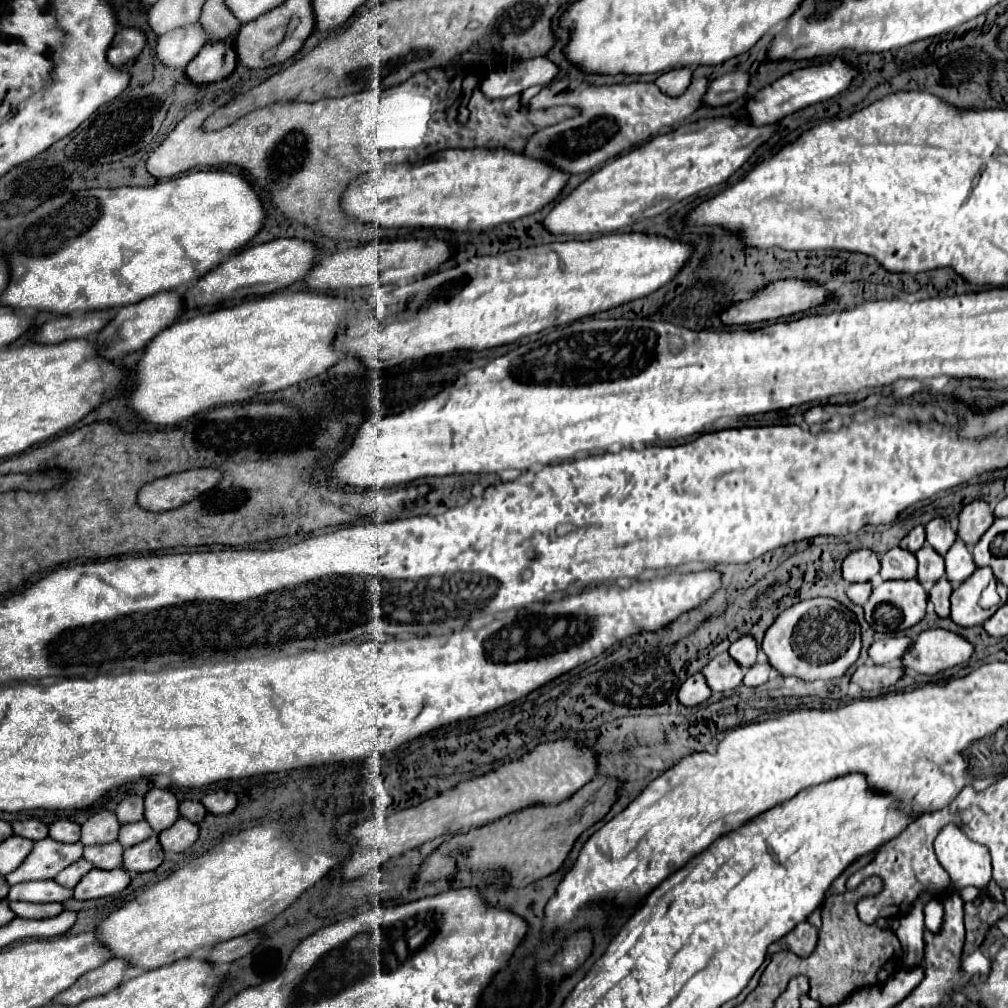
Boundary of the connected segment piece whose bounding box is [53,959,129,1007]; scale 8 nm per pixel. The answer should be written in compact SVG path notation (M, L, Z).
M109 959L105 961L101 967L87 971L83 977L79 977L79 981L75 981L75 985L71 985L71 989L59 993L59 997L55 997L53 1003L65 1005L65 1007L75 1007L79 1003L83 1003L85 999L91 999L95 995L105 995L111 989L115 989L125 973L129 965L123 959Z

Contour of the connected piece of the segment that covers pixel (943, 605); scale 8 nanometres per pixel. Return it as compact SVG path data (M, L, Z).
M943 577L933 585L933 589L929 593L929 599L933 601L935 613L939 617L949 617L949 597L951 597L951 583Z

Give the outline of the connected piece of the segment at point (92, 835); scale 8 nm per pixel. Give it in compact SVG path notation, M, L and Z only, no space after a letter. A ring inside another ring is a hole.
M101 811L87 819L87 823L81 827L81 843L83 845L101 845L111 843L119 835L119 821L115 813Z

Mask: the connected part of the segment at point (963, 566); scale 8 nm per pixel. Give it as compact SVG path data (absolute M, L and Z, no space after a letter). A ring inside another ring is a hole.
M957 539L953 543L953 547L947 551L945 555L945 571L947 571L947 579L957 587L961 585L965 579L969 579L975 571L975 563L971 561L971 553L965 547L965 543L961 539Z

